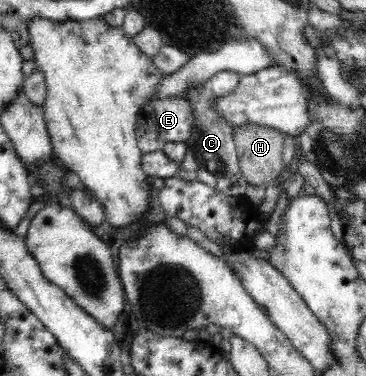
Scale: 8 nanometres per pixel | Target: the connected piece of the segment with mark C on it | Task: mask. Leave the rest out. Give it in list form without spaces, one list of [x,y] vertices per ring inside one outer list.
[[[203,82],[189,86],[186,93],[185,100],[192,115],[192,128],[190,136],[184,141],[186,150],[174,176],[181,181],[205,182],[225,195],[244,196],[247,181],[238,166],[232,138],[233,124],[217,110],[217,94]]]

